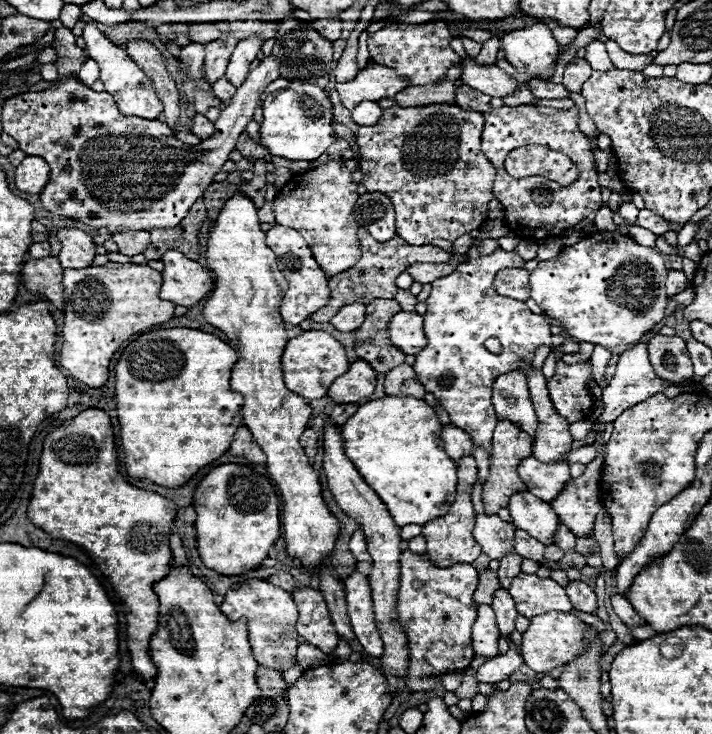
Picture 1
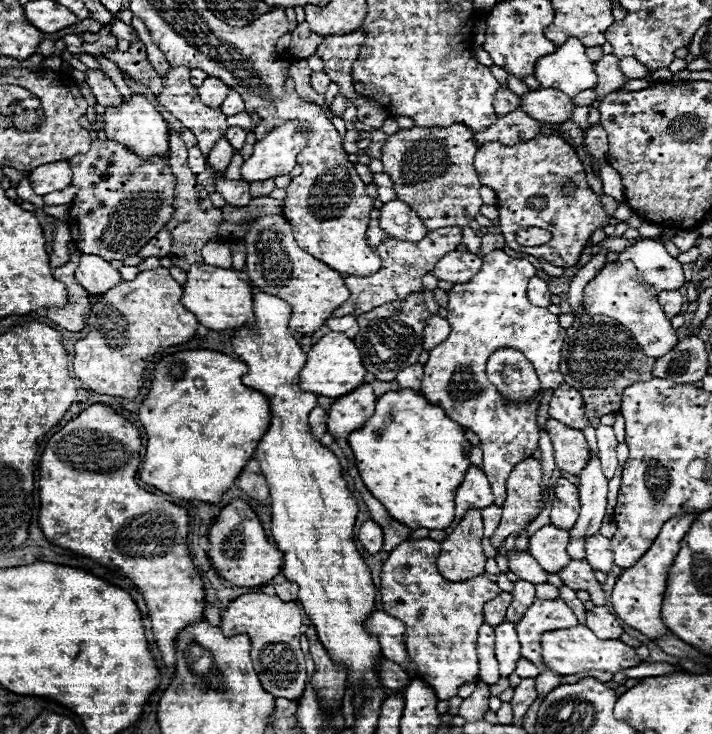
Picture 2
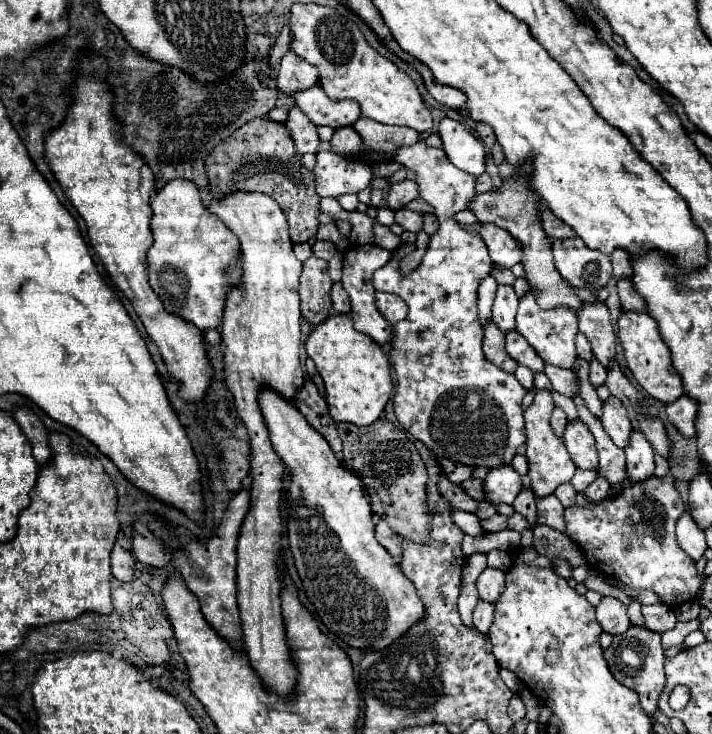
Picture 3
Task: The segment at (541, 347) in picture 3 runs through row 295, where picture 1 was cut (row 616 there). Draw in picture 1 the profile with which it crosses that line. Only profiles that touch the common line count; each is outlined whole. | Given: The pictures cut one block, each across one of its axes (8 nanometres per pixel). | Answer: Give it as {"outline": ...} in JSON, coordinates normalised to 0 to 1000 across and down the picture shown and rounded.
{"outline":[[[730,779],[716,801],[713,801],[716,812],[725,820],[725,828],[733,839],[747,842],[747,839],[758,839],[764,834],[801,834],[803,823],[795,812],[795,804],[781,796],[778,790],[767,787],[756,787],[753,782],[736,782]]]}

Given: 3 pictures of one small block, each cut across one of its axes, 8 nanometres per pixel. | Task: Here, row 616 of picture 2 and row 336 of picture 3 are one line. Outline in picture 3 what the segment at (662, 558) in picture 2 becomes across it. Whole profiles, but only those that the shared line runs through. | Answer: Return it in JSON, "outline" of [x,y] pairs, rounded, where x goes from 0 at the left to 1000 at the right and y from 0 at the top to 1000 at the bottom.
{"outline":[[[874,425],[871,436],[868,436],[868,447],[871,447],[871,466],[876,471],[876,485],[879,485],[882,501],[888,504],[896,523],[916,542],[930,545],[933,550],[941,550],[941,548],[952,545],[961,537],[958,515],[949,507],[949,501],[944,499],[941,477],[938,477],[935,466],[930,463],[927,452],[924,452],[921,436],[907,425],[899,425],[899,428],[896,425]]]}

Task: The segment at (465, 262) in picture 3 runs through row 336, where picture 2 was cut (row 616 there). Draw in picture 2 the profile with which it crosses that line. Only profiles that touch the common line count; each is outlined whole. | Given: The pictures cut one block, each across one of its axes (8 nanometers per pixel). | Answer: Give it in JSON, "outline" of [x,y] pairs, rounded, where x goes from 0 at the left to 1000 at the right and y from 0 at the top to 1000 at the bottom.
{"outline":[[[604,733],[562,741],[537,771],[534,807],[539,834],[570,850],[570,886],[584,907],[584,924],[610,937],[618,954],[632,954],[646,935],[671,926],[669,866],[680,847],[677,828],[705,804],[680,785],[654,793],[621,787],[612,774],[618,749],[621,744]]]}

